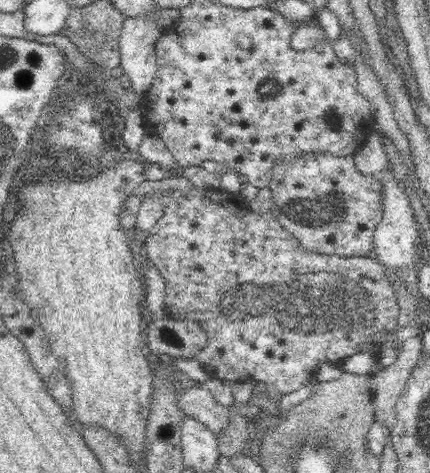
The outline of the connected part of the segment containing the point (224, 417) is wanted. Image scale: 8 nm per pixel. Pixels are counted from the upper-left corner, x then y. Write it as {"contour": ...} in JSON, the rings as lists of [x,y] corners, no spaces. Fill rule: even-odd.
{"contour":[[[194,382],[194,386],[180,389],[178,405],[185,415],[190,415],[204,423],[217,437],[228,426],[232,414],[230,407],[220,405],[205,384]]]}

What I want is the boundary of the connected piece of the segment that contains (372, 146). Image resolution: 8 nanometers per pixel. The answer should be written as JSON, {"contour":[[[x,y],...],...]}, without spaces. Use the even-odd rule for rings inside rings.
{"contour":[[[373,129],[363,144],[354,152],[353,161],[356,170],[365,176],[384,170],[389,166],[389,158],[381,144],[380,133]]]}

